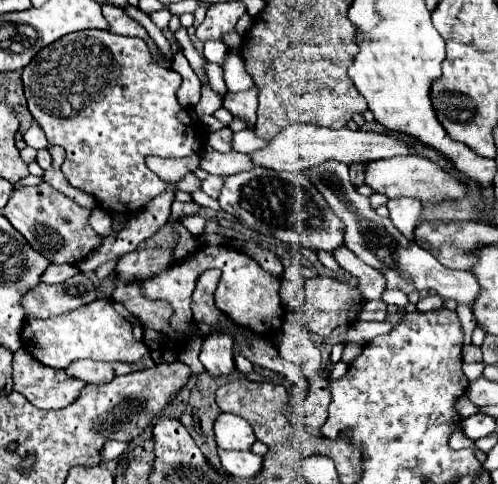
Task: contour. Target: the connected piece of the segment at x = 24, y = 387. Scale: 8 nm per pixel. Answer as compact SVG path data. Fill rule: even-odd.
M24 348L14 354L14 390L26 396L36 408L60 410L78 398L84 388L82 380L68 376L64 370L48 368L32 360Z

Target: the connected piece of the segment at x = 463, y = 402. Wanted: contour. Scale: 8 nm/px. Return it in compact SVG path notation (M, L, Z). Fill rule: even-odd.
M460 396L460 398L456 400L456 412L458 412L462 418L466 418L466 416L478 412L478 408L476 408L466 396Z

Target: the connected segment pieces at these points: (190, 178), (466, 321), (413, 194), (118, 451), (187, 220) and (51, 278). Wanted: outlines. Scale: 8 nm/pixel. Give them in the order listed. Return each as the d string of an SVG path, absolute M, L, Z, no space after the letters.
M190 172L188 176L184 176L182 180L178 180L178 182L176 182L176 190L194 192L194 190L198 190L198 188L200 188L200 184L202 184L202 180L200 180L194 172Z
M458 304L456 314L458 314L460 322L462 322L462 328L464 328L464 332L466 332L464 340L466 340L466 344L468 344L468 342L470 342L470 336L472 336L472 330L476 328L476 318L474 318L474 314L472 314L472 308L470 308L470 306L464 306L464 304Z
M392 156L384 160L374 160L374 162L356 162L364 166L364 182L370 186L374 192L380 192L388 198L416 198L424 204L440 204L446 200L462 200L468 196L468 186L448 174L444 168L438 166L438 162L432 162L430 158L424 156Z
M108 440L102 452L102 462L108 462L122 456L128 448L127 442Z
M182 216L180 222L186 226L186 230L192 234L192 236L200 236L202 230L204 230L204 218L202 216Z
M54 264L54 266L50 266L50 268L44 272L44 276L42 276L40 280L42 280L42 282L48 282L48 284L62 284L64 280L72 278L76 272L80 272L80 270L78 270L78 266Z

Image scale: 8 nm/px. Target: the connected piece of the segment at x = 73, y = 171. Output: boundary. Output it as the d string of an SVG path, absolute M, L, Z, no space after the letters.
M96 28L68 34L36 54L36 60L22 70L22 82L28 110L42 126L48 144L58 144L66 150L62 174L72 186L94 196L98 206L108 212L134 214L152 198L170 188L168 182L148 170L146 156L154 154L160 158L186 158L200 154L204 148L208 128L198 122L186 126L178 118L180 112L186 112L176 98L182 76L172 68L158 66L142 38L120 36L110 30Z

